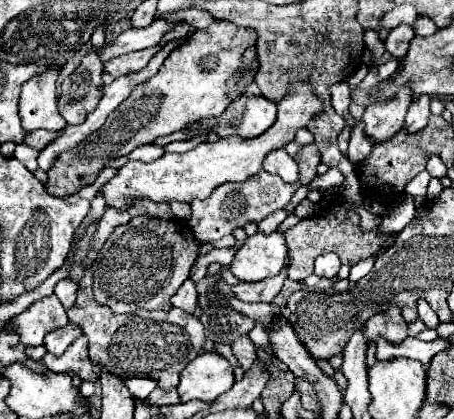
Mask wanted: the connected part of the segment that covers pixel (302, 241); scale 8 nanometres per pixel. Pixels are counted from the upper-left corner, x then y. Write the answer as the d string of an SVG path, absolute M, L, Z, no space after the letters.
M335 197L331 205L321 211L317 217L307 217L301 219L295 227L285 231L285 241L289 247L289 257L291 257L291 267L289 267L289 279L293 281L303 281L305 277L314 272L315 257L319 257L325 251L335 251L343 263L355 265L361 259L371 257L385 241L385 235L379 235L377 229L371 233L363 233L359 229L359 215L355 213L353 205L347 199Z

